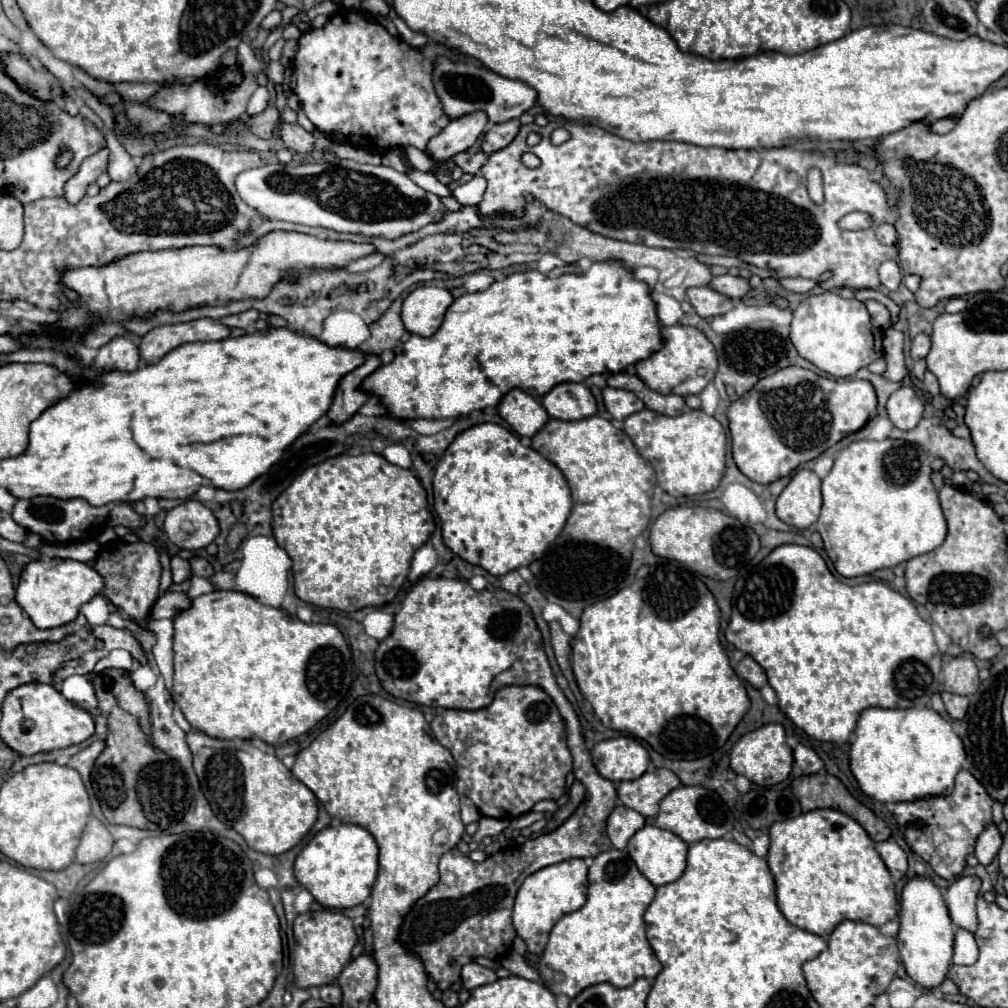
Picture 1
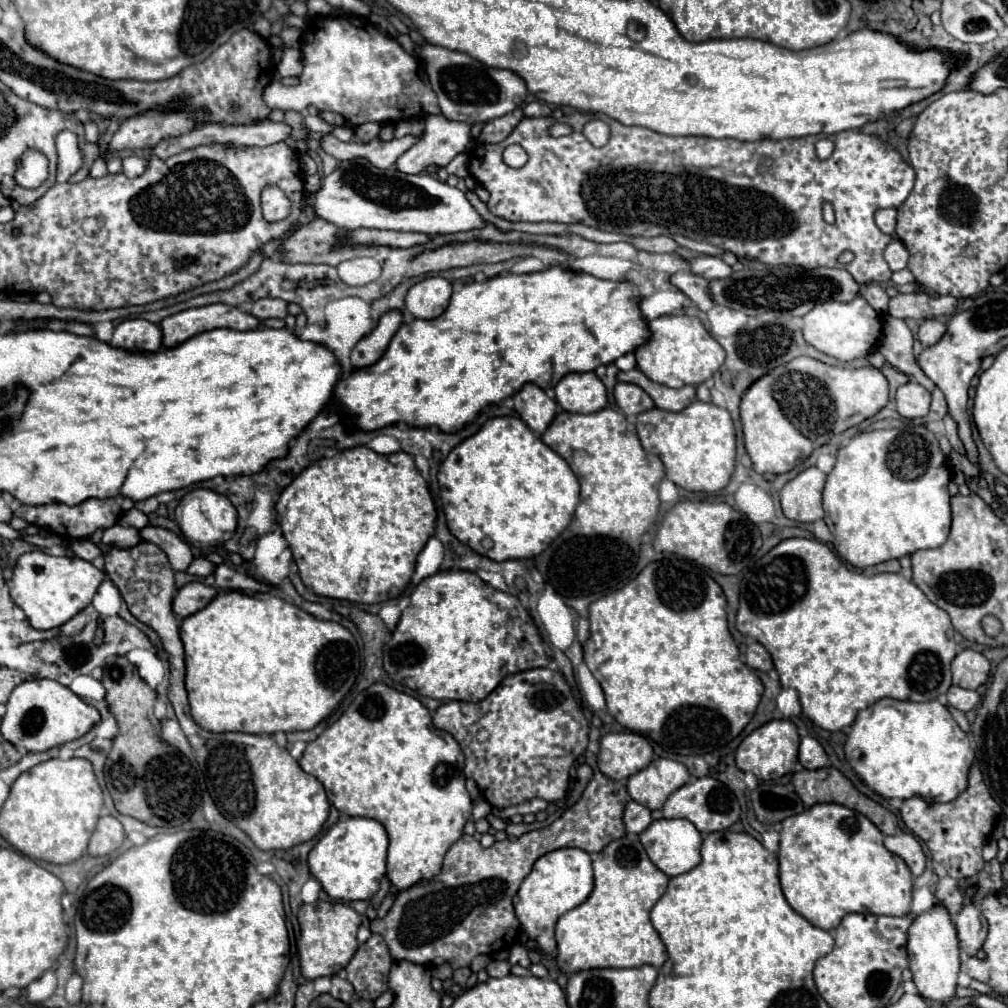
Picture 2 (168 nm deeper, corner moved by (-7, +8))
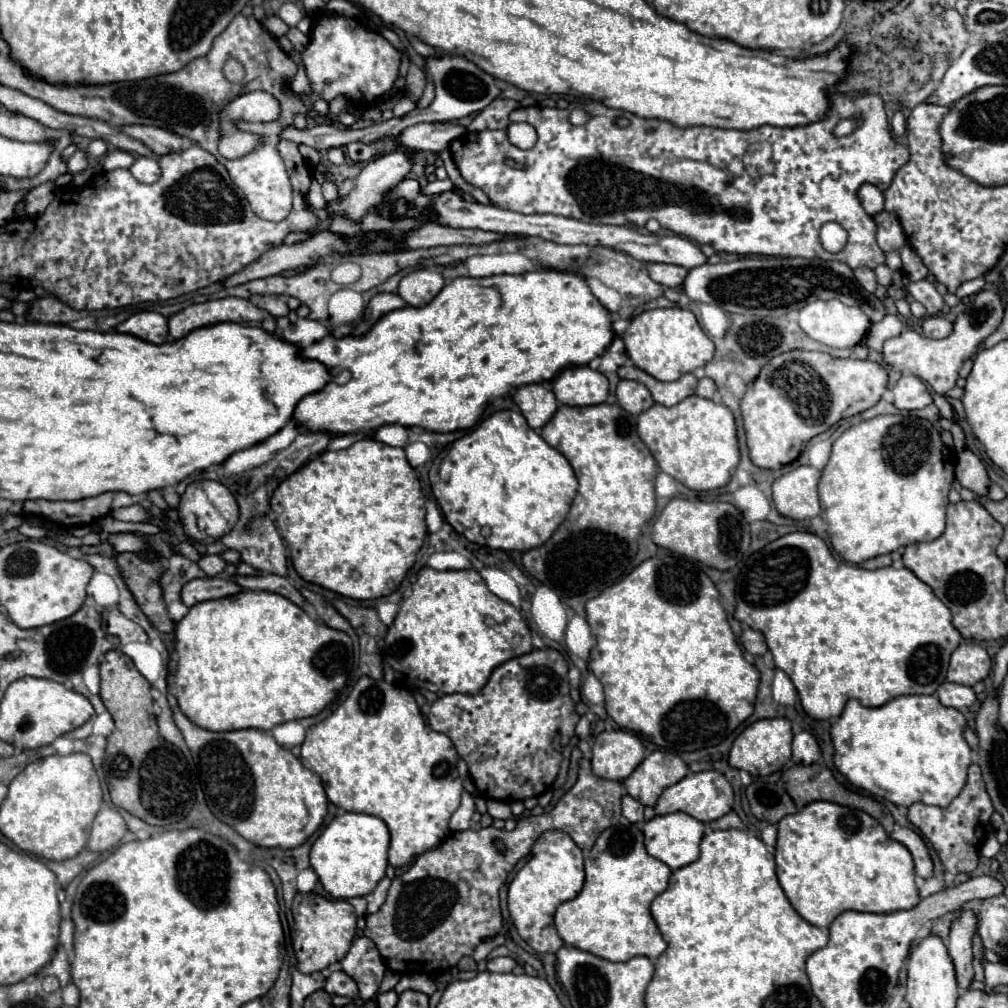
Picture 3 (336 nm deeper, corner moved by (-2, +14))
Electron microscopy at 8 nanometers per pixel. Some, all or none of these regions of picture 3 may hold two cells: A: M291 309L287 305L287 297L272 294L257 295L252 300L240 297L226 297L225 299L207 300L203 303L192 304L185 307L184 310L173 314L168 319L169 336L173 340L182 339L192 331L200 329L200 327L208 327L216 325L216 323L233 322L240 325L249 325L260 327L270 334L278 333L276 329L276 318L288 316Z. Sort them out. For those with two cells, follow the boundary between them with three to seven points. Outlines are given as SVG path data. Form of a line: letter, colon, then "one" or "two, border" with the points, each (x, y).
A: two, border (251, 301), (264, 308), (276, 317)

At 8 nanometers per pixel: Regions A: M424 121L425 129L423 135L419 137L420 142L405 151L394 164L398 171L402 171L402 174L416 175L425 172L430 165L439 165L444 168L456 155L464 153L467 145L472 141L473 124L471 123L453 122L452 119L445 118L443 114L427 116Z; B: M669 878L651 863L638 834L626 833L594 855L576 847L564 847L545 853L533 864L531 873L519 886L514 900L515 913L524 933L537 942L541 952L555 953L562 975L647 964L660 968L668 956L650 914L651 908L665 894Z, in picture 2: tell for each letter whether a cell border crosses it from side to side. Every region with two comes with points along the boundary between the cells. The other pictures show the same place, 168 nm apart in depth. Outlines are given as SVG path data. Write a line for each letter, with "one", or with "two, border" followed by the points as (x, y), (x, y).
A: one
B: two, border (593, 855), (593, 888), (582, 902), (567, 910), (556, 921), (555, 952)

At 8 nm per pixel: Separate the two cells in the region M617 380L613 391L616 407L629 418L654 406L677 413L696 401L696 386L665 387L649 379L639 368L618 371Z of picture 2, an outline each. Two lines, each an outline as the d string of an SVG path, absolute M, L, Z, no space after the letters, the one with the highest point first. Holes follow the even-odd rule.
M639 368L625 372L618 371L617 380L618 382L638 385L645 393L650 395L654 401L654 406L665 409L665 411L677 413L696 401L696 386L685 385L685 387L677 389L665 387L665 385L655 383L655 381L649 379Z
M617 382L614 389L613 396L616 401L616 407L626 417L635 418L643 411L653 409L654 407L653 399L638 385Z

